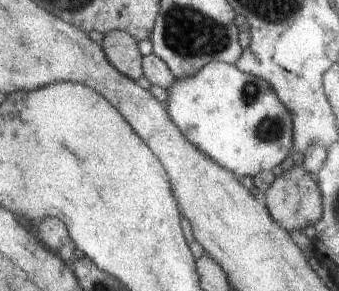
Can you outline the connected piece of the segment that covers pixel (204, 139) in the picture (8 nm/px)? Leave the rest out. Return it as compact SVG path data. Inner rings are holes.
M211 62L196 74L176 79L164 106L180 134L235 177L270 173L292 154L290 111L270 83L244 74L236 65Z

